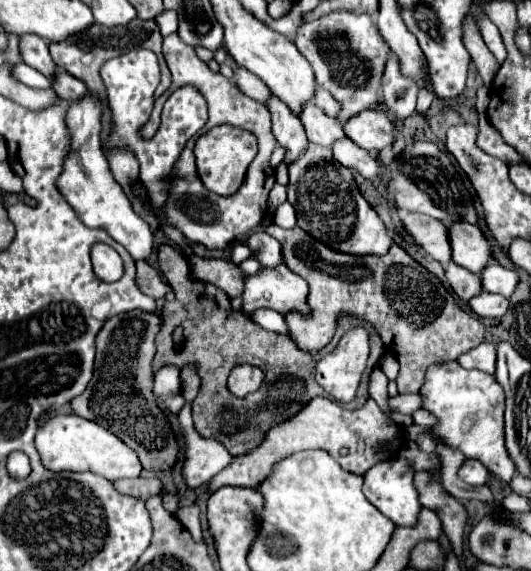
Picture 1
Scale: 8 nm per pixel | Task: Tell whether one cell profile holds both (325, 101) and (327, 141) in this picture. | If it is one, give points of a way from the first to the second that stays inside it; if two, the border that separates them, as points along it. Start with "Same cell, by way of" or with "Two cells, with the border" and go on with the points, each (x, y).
Two cells, with the border (313, 102), (314, 105), (317, 105), (326, 115), (337, 118)

